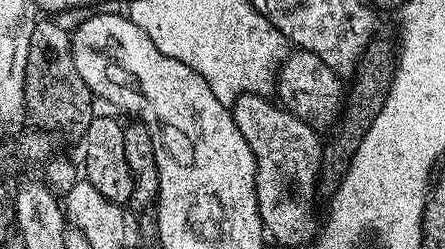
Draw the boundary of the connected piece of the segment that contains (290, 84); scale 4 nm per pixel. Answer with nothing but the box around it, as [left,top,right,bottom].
[275,51,346,130]

